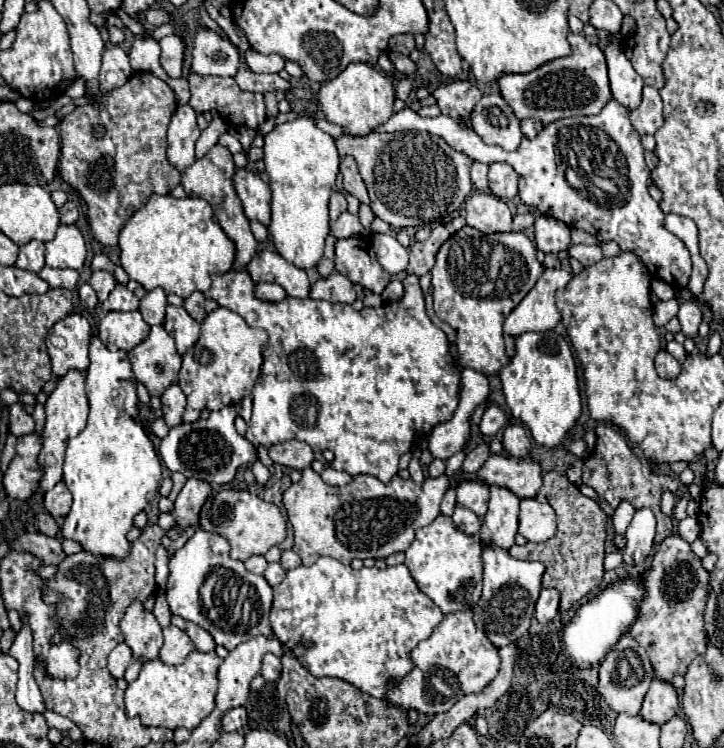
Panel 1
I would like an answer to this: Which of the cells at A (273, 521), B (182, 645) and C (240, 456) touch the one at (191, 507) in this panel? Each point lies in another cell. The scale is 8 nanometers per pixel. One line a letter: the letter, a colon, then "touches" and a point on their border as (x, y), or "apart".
A: touches (201, 509)
B: apart
C: touches (201, 480)

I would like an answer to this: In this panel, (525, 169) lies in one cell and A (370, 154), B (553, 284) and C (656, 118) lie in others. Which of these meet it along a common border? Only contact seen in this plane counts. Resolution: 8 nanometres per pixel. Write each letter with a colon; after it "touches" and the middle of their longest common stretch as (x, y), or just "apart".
A: touches (429, 134)
B: apart
C: touches (631, 124)

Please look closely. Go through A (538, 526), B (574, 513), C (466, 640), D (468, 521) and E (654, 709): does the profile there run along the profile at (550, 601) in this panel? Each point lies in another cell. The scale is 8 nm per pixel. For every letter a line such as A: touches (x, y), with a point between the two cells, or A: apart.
A: apart
B: touches (558, 593)
C: apart
D: apart
E: apart

